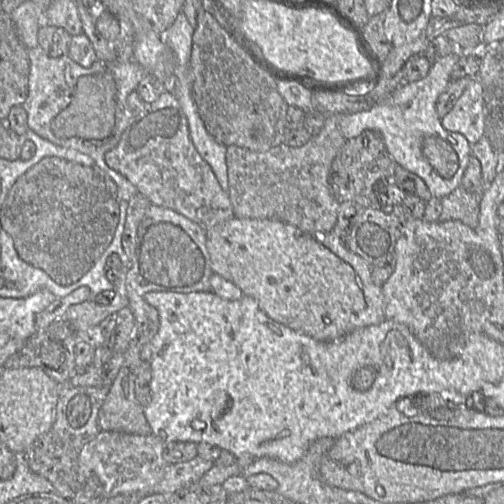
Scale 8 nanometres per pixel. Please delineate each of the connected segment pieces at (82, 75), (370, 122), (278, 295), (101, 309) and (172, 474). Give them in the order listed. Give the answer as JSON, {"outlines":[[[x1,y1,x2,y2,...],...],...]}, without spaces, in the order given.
{"outlines":[[[123,26,122,33,113,43,116,60,98,59,90,67,82,67,66,55,52,58,40,46,28,49,28,96,21,106,27,112,30,130,55,145,90,156,115,182,117,200,128,203,138,193,137,188,123,175,109,168,104,157,117,146,123,132,133,121,134,112,129,108,127,98,136,91,148,72,134,58,131,30,125,30]],[[460,51,439,58,431,64,428,74,415,82,402,83,385,100,366,111,338,116,339,129,346,140,365,130,378,131,387,154,407,171,420,177,433,197,441,200,461,186,471,155,471,144,460,133,446,130,436,111,436,102,450,84,450,75,458,62]],[[233,217,207,231,206,247,214,273,254,298,259,308,272,320,315,340,329,342,354,330,385,321,382,289,371,278,372,267,351,252,343,239,330,233,306,233,278,219]],[[115,292,111,304,100,306,92,299,72,305,63,316,75,330,84,330,89,327,98,326,105,318,116,315,124,307,128,307,129,300,124,293]],[[199,456,189,461,168,465,162,480,155,485,153,494,169,496,193,482,198,482,214,465,215,462]]]}

